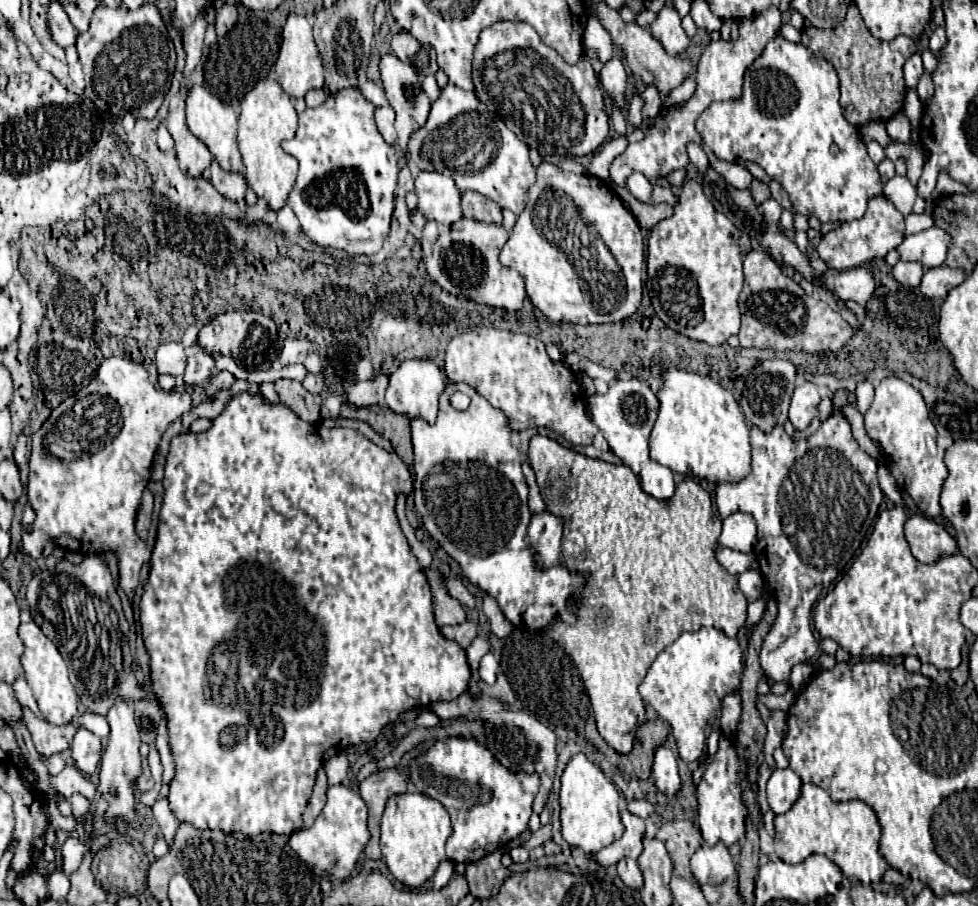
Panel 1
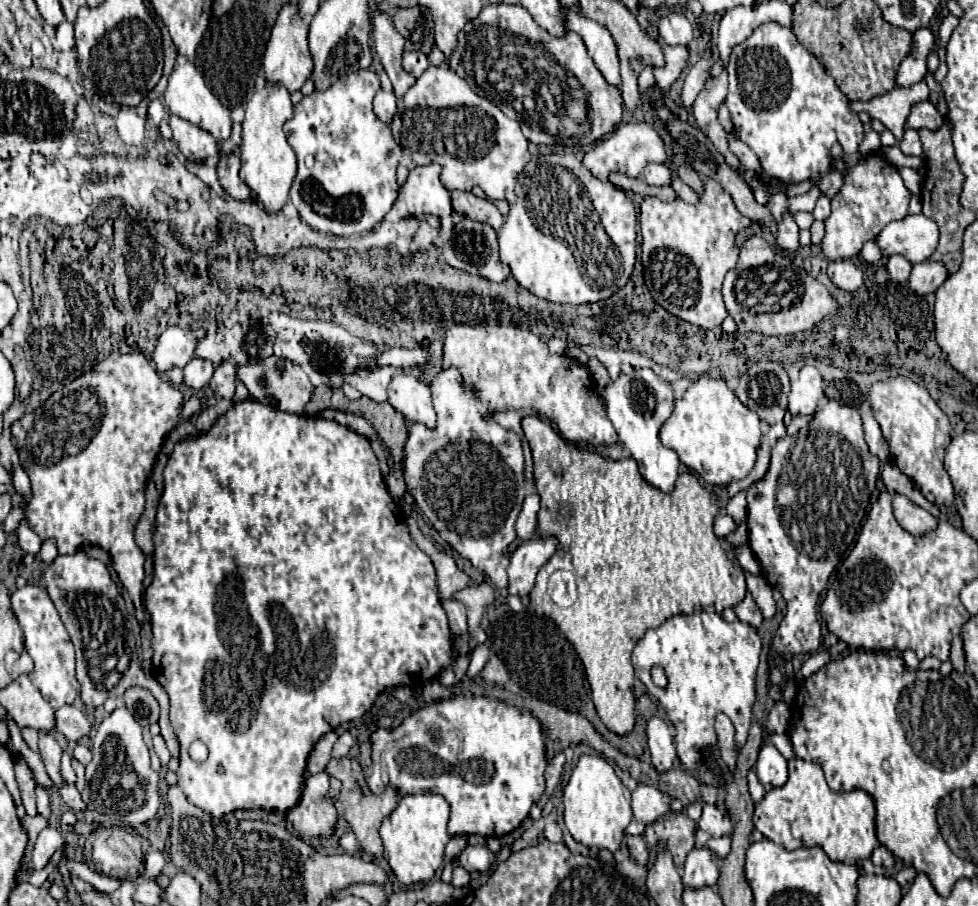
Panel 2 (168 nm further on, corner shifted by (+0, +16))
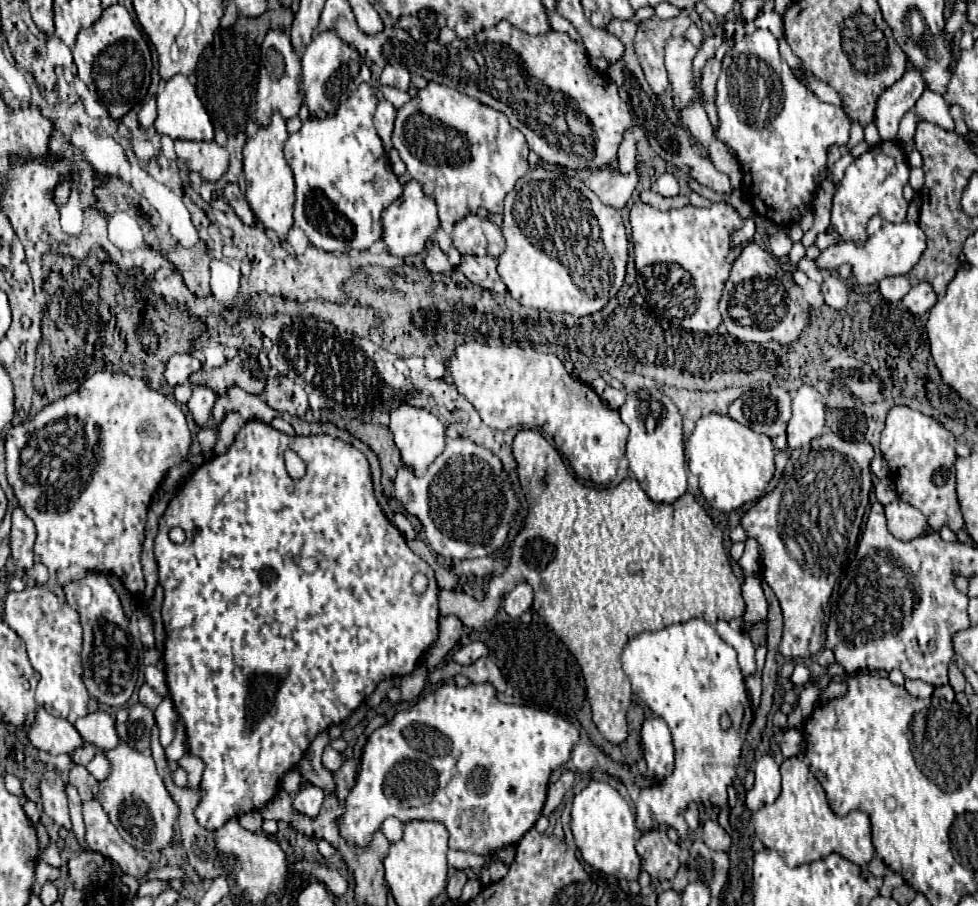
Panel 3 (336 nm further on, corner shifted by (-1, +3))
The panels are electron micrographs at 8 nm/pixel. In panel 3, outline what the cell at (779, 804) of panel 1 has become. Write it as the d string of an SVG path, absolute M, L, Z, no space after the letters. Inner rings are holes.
M763 755L755 761L753 767L755 785L747 791L747 807L751 811L761 809L763 805L771 805L781 793L781 773L779 765L773 761L771 755Z

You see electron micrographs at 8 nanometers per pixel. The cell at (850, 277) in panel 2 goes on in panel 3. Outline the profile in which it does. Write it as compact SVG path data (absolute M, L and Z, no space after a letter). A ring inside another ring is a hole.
M825 273L823 295L825 295L825 303L833 309L843 309L847 305L847 299L849 299L849 291L847 291L845 281L833 273Z

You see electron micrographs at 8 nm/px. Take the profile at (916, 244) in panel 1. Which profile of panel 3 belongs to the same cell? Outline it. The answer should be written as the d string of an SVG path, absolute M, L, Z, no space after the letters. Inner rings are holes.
M873 217L869 221L867 233L869 233L869 241L865 247L855 247L853 243L837 243L837 245L831 245L829 249L821 251L821 255L817 259L819 269L835 271L841 263L849 263L853 267L853 277L861 285L871 285L885 277L891 277L891 275L907 275L917 265L921 255L925 253L925 233L919 225L911 225L907 221L895 225L881 217Z

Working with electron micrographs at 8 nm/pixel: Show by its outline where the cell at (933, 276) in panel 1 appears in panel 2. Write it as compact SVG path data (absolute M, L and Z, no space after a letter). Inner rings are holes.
M924 260L924 262L912 266L908 284L910 284L910 288L912 288L918 296L926 296L926 294L936 292L936 288L938 288L946 278L948 278L948 272L946 272L946 268L942 268L942 264Z

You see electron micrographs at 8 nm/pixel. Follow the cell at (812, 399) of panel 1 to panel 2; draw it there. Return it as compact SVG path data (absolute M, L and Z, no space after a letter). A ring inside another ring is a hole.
M804 366L800 370L798 380L792 384L790 390L790 414L792 416L812 416L818 410L822 400L822 376L814 366Z

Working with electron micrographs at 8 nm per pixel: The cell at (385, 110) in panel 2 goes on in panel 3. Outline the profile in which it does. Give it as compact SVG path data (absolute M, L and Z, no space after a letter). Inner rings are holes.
M381 99L373 116L375 129L377 129L377 133L383 141L386 152L393 148L391 137L394 129L395 113L397 113L395 107L389 101Z

